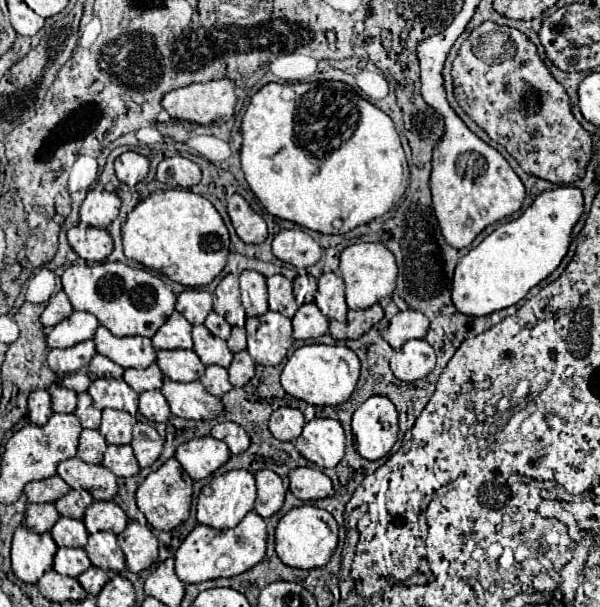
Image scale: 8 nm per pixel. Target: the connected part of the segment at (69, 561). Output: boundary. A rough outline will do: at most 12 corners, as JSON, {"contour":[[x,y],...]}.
{"contour":[[59,548],[53,568],[77,578],[91,566],[83,548]]}

